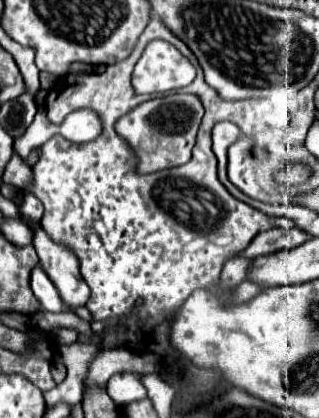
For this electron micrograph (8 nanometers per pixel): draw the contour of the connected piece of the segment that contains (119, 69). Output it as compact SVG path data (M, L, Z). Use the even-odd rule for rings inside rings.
M153 17L141 33L131 57L109 65L101 75L67 75L53 85L47 97L47 115L51 123L59 125L71 109L93 109L101 117L105 129L97 143L87 145L71 145L61 135L53 135L39 147L39 157L31 165L33 181L23 191L33 193L43 203L43 229L49 237L69 245L79 257L81 275L91 287L87 305L93 321L119 319L117 325L105 327L101 335L103 347L119 349L126 345L143 345L149 347L149 351L153 349L153 353L157 353L173 371L175 379L171 379L171 385L177 399L181 399L185 395L213 391L223 381L223 375L217 369L195 367L171 345L171 327L181 305L193 291L209 289L223 307L231 307L233 289L221 287L225 259L245 251L259 231L273 229L275 225L285 229L295 227L287 217L269 217L247 203L237 201L221 185L217 179L217 159L211 151L211 127L217 121L227 119L237 123L245 135L257 133L267 125L264 122L277 122L281 114L289 114L290 93L301 89L295 85L251 87L247 99L221 99L217 91L205 83L201 67L189 51L197 77L183 91L197 95L205 107L193 157L181 167L139 175L135 173L135 157L129 145L115 133L115 123L125 113L151 99L151 95L137 95L133 91L131 73L145 45L153 39L177 37ZM137 299L143 299L143 303L135 305ZM117 327L125 327L126 331L113 331Z

